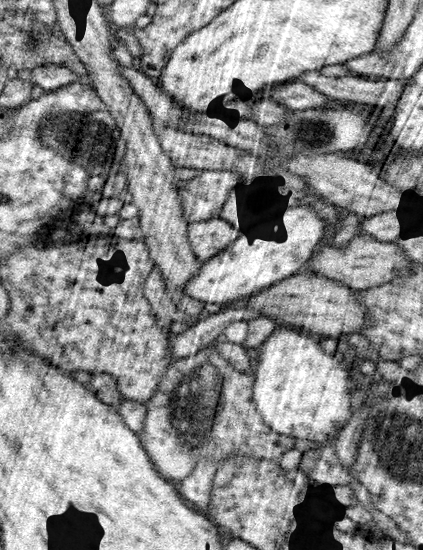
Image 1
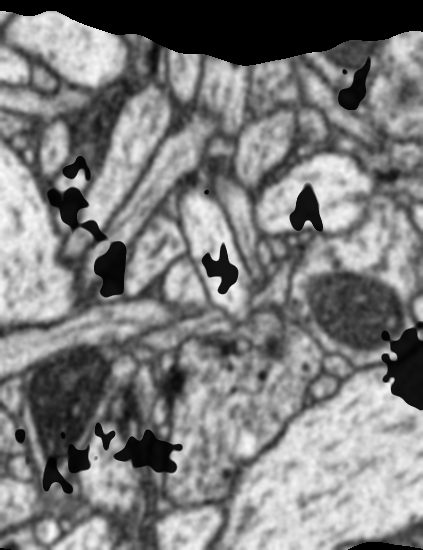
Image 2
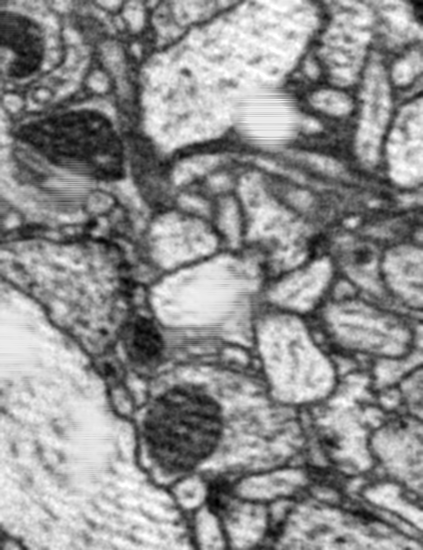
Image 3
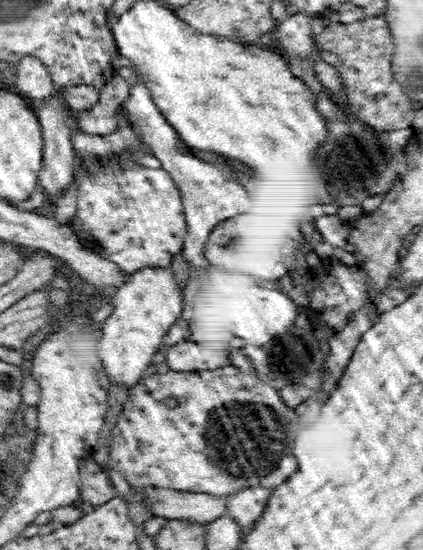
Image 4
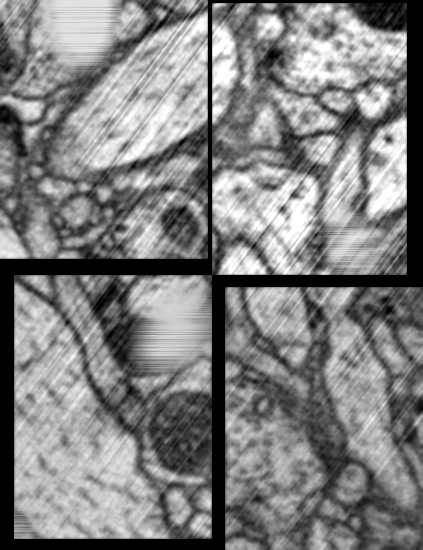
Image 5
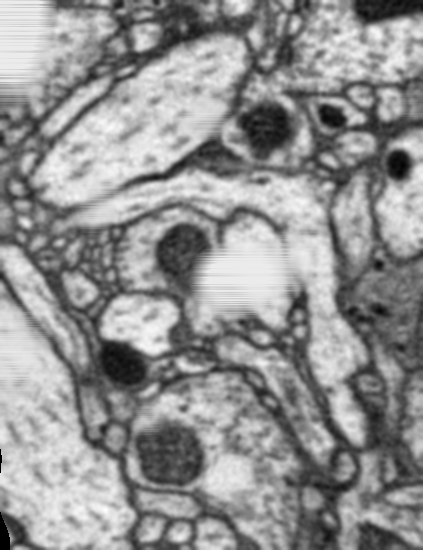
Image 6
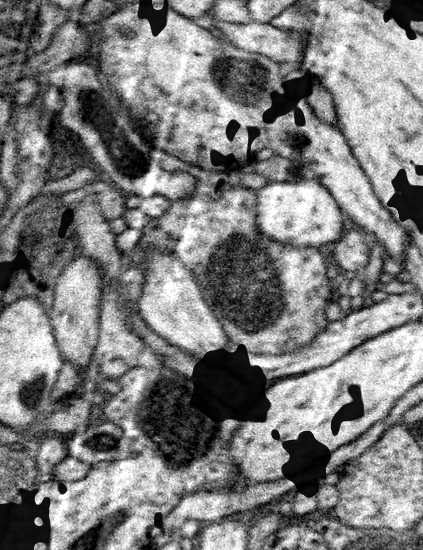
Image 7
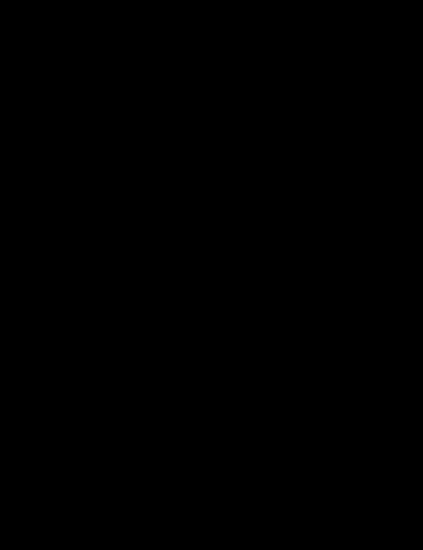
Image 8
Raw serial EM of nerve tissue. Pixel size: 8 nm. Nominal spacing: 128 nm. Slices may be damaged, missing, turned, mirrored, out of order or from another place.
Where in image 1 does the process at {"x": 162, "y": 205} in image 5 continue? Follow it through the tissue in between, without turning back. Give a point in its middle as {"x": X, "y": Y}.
{"x": 208, "y": 238}

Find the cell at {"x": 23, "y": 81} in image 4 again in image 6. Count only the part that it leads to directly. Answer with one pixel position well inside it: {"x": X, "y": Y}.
{"x": 391, "y": 104}

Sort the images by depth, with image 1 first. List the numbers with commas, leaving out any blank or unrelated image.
1, 2, 3, 4, 5, 6, 7

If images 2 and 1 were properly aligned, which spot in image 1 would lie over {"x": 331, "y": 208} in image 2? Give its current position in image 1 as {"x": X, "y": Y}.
{"x": 282, "y": 387}

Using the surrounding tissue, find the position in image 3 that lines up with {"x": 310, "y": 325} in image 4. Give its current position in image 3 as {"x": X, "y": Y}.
{"x": 117, "y": 315}

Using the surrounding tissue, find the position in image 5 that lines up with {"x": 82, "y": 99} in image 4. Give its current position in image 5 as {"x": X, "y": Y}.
{"x": 323, "y": 102}

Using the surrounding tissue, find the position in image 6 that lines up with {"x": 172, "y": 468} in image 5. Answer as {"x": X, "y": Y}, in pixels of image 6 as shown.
{"x": 159, "y": 477}

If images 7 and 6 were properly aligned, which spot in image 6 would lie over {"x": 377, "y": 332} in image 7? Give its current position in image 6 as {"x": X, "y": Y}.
{"x": 67, "y": 210}

